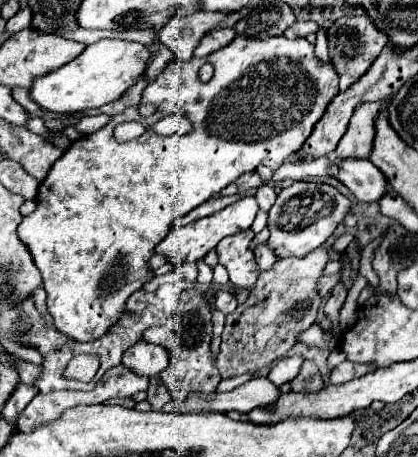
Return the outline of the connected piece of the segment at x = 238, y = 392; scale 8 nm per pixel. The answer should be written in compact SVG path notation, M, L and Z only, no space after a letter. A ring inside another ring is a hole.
M266 377L250 379L248 383L236 387L228 393L216 393L216 395L194 395L186 403L180 403L182 413L250 413L256 407L268 407L276 403L280 397L280 391L276 385L272 385Z

